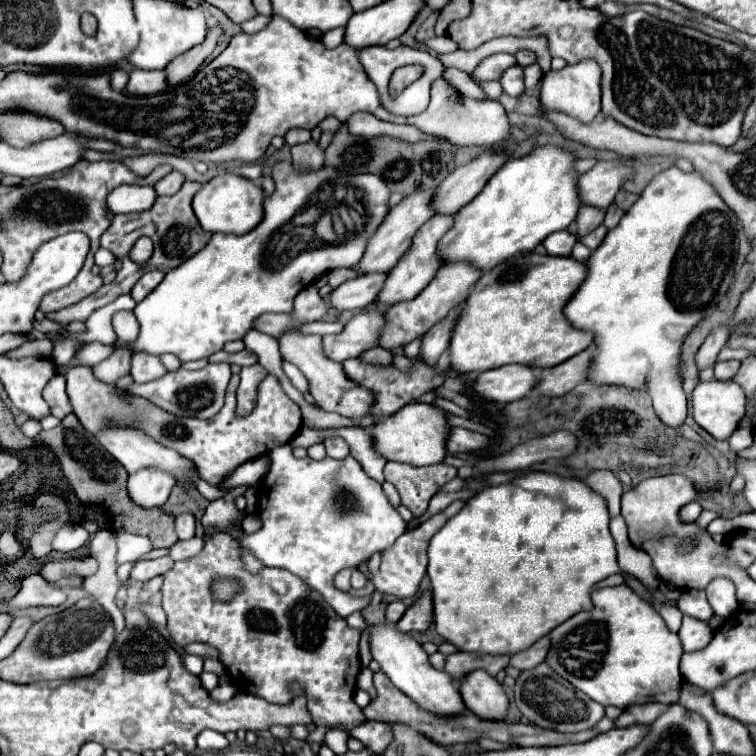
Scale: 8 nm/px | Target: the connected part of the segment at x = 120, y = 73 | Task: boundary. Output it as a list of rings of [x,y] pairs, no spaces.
[[[120,68],[112,70],[112,88],[122,92],[126,88],[126,84],[128,84],[128,72],[126,70],[120,70]]]

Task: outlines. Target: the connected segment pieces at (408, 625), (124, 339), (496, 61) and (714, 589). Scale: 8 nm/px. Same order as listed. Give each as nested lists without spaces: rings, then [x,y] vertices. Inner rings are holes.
[[[426,592],[414,606],[406,610],[402,620],[398,622],[398,628],[404,632],[426,630],[430,620],[432,620],[432,598],[430,598],[430,592]]]
[[[118,312],[114,314],[114,330],[118,334],[116,346],[128,346],[136,340],[140,332],[140,324],[136,322],[136,316],[132,312]]]
[[[496,54],[496,56],[486,58],[472,74],[478,80],[500,80],[504,70],[514,64],[516,64],[516,58],[512,54]]]
[[[728,578],[712,580],[705,592],[714,614],[728,620],[737,610],[739,611],[740,604],[736,597],[736,588]]]

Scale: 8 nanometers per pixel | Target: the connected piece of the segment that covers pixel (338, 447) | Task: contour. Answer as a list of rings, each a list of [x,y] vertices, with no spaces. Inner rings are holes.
[[[340,436],[326,438],[326,440],[324,440],[324,446],[326,446],[328,456],[332,456],[332,458],[346,458],[346,456],[350,454],[350,452],[348,452],[348,444],[346,444],[344,438],[340,438]]]

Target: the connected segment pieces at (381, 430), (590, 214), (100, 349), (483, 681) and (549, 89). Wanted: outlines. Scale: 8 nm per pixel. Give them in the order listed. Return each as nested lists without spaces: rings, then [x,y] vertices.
[[[412,402],[406,404],[402,410],[396,414],[380,420],[372,428],[372,436],[376,442],[376,450],[384,454],[388,460],[396,462],[406,462],[412,466],[428,466],[428,464],[438,464],[446,456],[446,446],[444,442],[448,440],[448,420],[446,412],[434,404],[422,404],[422,402]]]
[[[582,206],[578,212],[578,218],[576,218],[578,238],[582,238],[584,234],[598,228],[604,222],[604,214],[606,214],[606,210],[598,210],[596,206]]]
[[[90,342],[82,350],[76,352],[70,360],[68,364],[69,368],[67,369],[77,365],[96,365],[102,362],[104,358],[108,358],[110,354],[112,354],[112,346],[104,346],[104,344],[98,344],[98,342]]]
[[[474,670],[460,682],[460,694],[470,712],[482,720],[506,720],[508,696],[496,678],[484,670]]]
[[[582,60],[558,72],[550,70],[542,80],[540,104],[546,106],[548,110],[558,110],[572,118],[578,118],[580,122],[592,122],[600,114],[600,96],[602,96],[600,78],[602,78],[602,70],[596,60]]]

